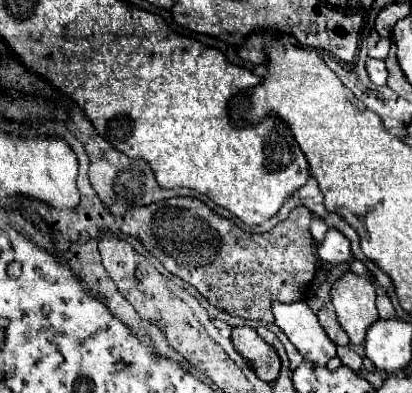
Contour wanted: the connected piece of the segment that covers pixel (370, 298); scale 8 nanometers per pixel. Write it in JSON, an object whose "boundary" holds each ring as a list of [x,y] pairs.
{"boundary":[[[347,271],[333,283],[331,303],[351,343],[361,345],[365,341],[367,327],[379,319],[375,307],[375,285],[371,277]]]}

